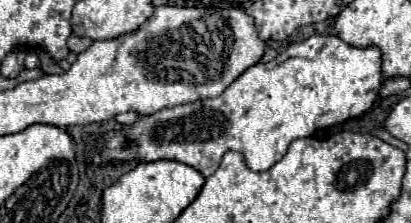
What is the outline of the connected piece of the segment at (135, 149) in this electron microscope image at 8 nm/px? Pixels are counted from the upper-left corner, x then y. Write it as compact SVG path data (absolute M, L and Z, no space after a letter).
M311 36L299 44L289 46L275 60L265 64L255 64L247 68L225 92L217 98L199 100L193 104L181 104L173 108L163 108L155 114L141 116L137 122L123 126L121 130L111 130L103 138L103 150L93 154L93 166L107 166L113 160L119 162L151 162L151 160L177 160L183 162L205 178L211 176L227 150L241 152L247 168L253 172L265 172L275 162L279 162L287 146L297 138L307 138L319 128L329 128L343 124L351 118L365 114L381 88L381 54L373 48L353 48L339 40L337 36Z

